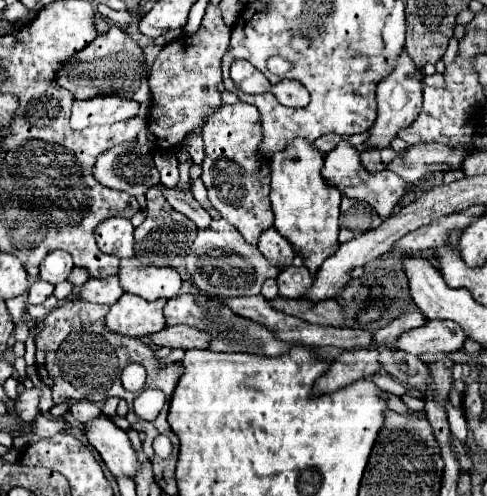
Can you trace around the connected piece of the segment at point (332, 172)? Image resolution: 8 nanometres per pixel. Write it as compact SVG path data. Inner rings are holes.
M342 140L332 152L326 154L326 160L324 160L324 168L322 168L322 176L332 184L336 186L342 194L350 196L350 198L356 198L356 200L364 200L368 202L382 220L386 220L396 204L400 202L400 198L406 194L406 190L410 188L410 184L406 180L402 180L398 174L394 172L368 172L362 162L360 162L360 152L348 142L348 140Z

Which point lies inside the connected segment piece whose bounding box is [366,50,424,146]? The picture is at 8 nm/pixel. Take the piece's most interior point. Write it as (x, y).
(399, 95)

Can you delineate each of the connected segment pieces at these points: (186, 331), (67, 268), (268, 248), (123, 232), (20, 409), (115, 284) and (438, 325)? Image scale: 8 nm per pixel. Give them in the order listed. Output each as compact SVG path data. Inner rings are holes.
M168 326L158 334L150 334L150 342L156 346L190 350L190 348L208 348L212 338L210 332L192 326Z
M54 250L42 260L40 278L50 284L58 284L70 276L72 268L74 268L74 264L72 264L70 254L66 254L64 250Z
M270 226L270 230L266 228L260 234L258 250L266 258L272 258L272 262L282 262L282 266L290 266L290 258L296 254L294 246L290 246L290 242L282 234L278 234L274 226Z
M108 218L96 230L98 248L106 254L114 254L118 258L134 256L134 226L126 218Z
M30 386L16 400L16 412L24 422L32 422L40 414L38 404L40 404L40 388L38 386Z
M118 274L110 276L110 278L90 278L82 290L80 290L80 298L88 300L88 302L98 302L98 304L114 304L120 300L120 296L124 294L122 286L120 286L120 278Z
M430 320L426 326L420 326L420 328L414 328L414 330L408 330L406 334L402 334L396 342L396 348L404 350L404 352L410 352L414 356L422 356L422 354L428 354L428 352L432 352L432 354L438 354L438 352L450 354L450 352L462 350L464 342L466 342L466 334L454 322L450 322L450 320Z

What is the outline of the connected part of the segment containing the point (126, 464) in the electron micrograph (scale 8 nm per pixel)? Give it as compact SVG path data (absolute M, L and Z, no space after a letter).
M100 416L86 424L86 438L98 450L116 480L122 476L136 480L142 462L138 460L138 452L132 448L130 438L122 428L114 426L106 416Z

